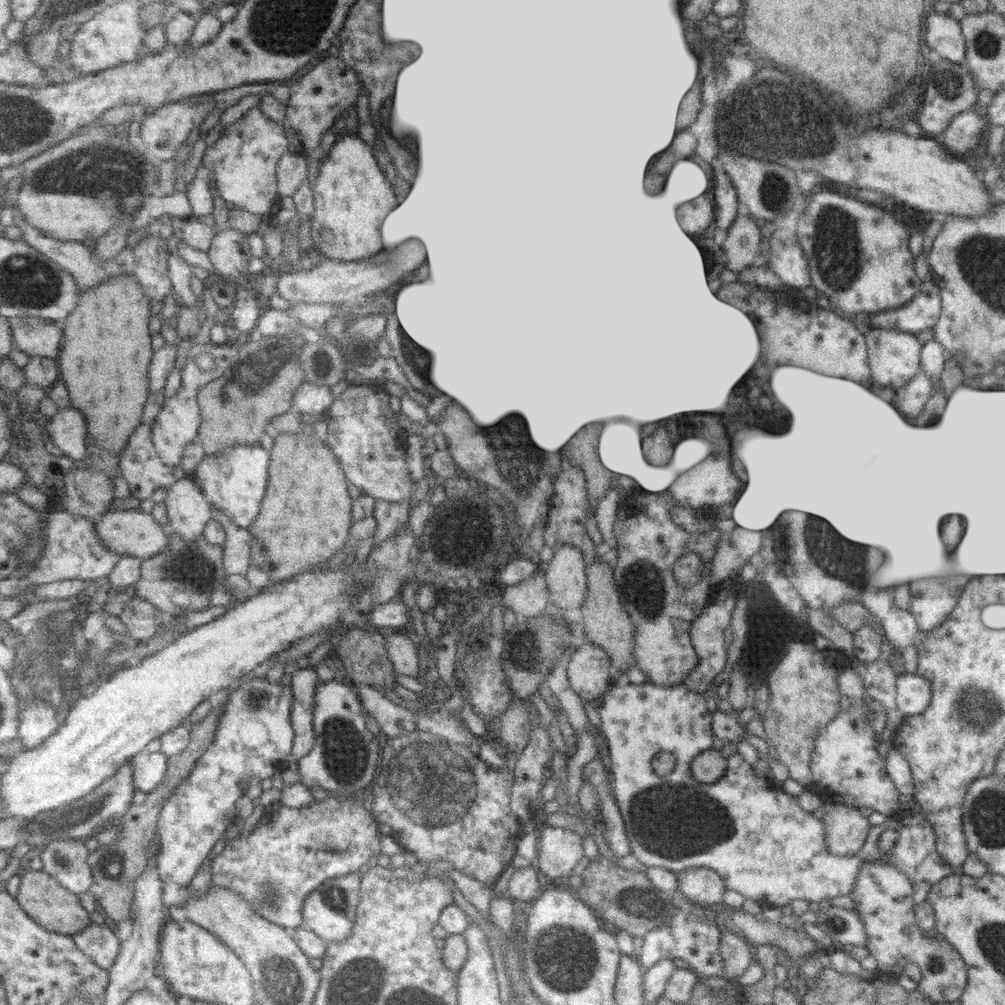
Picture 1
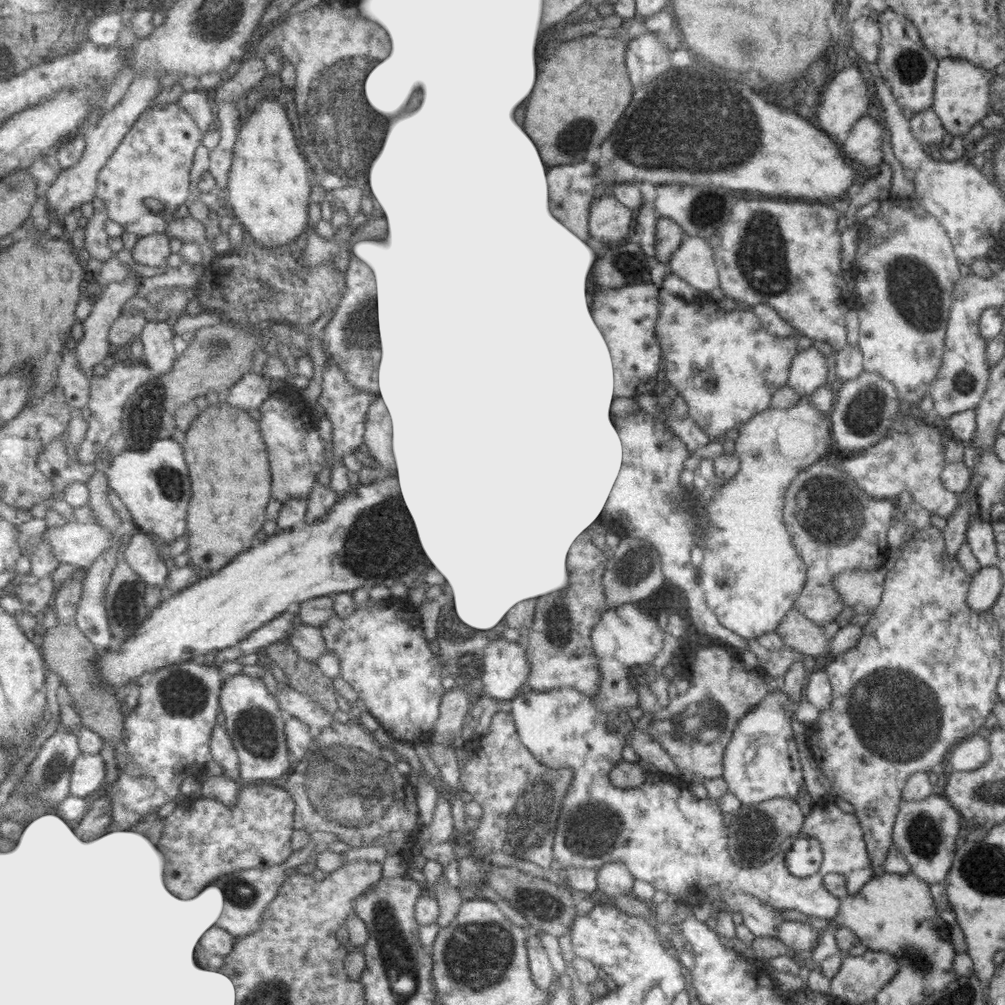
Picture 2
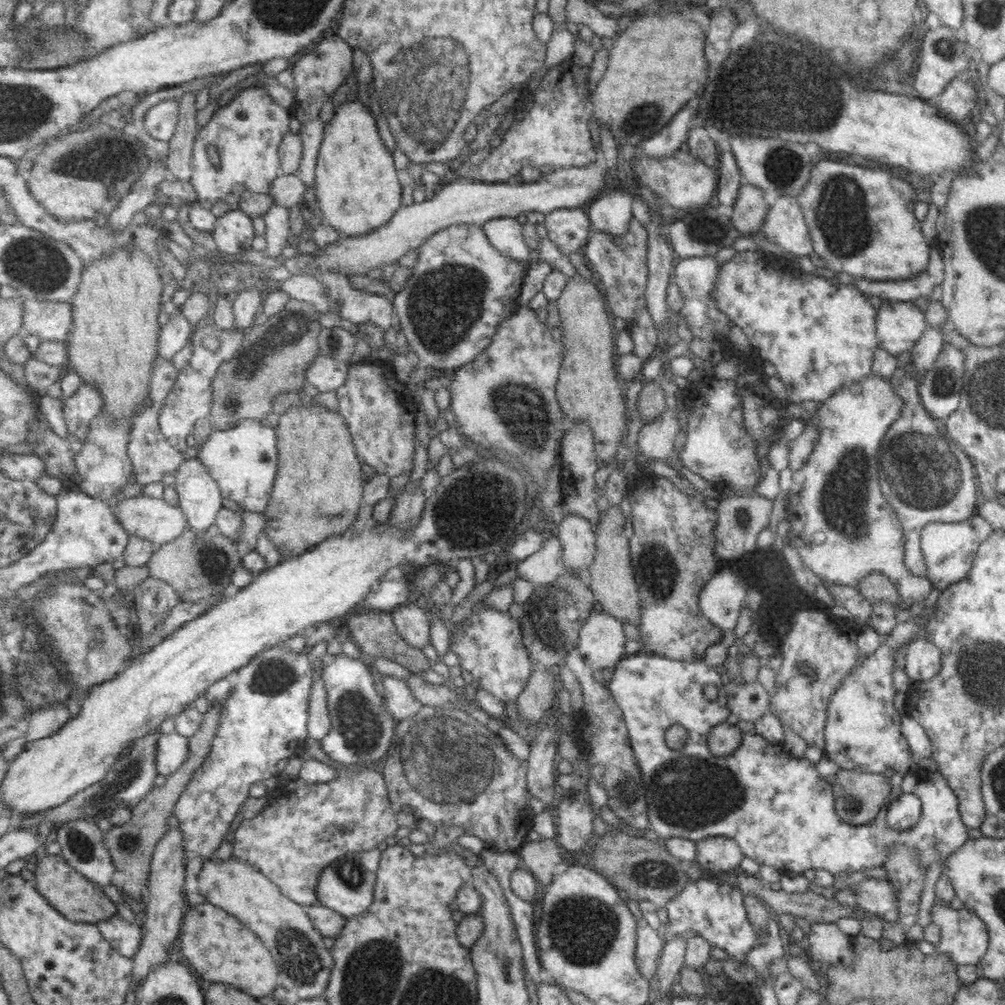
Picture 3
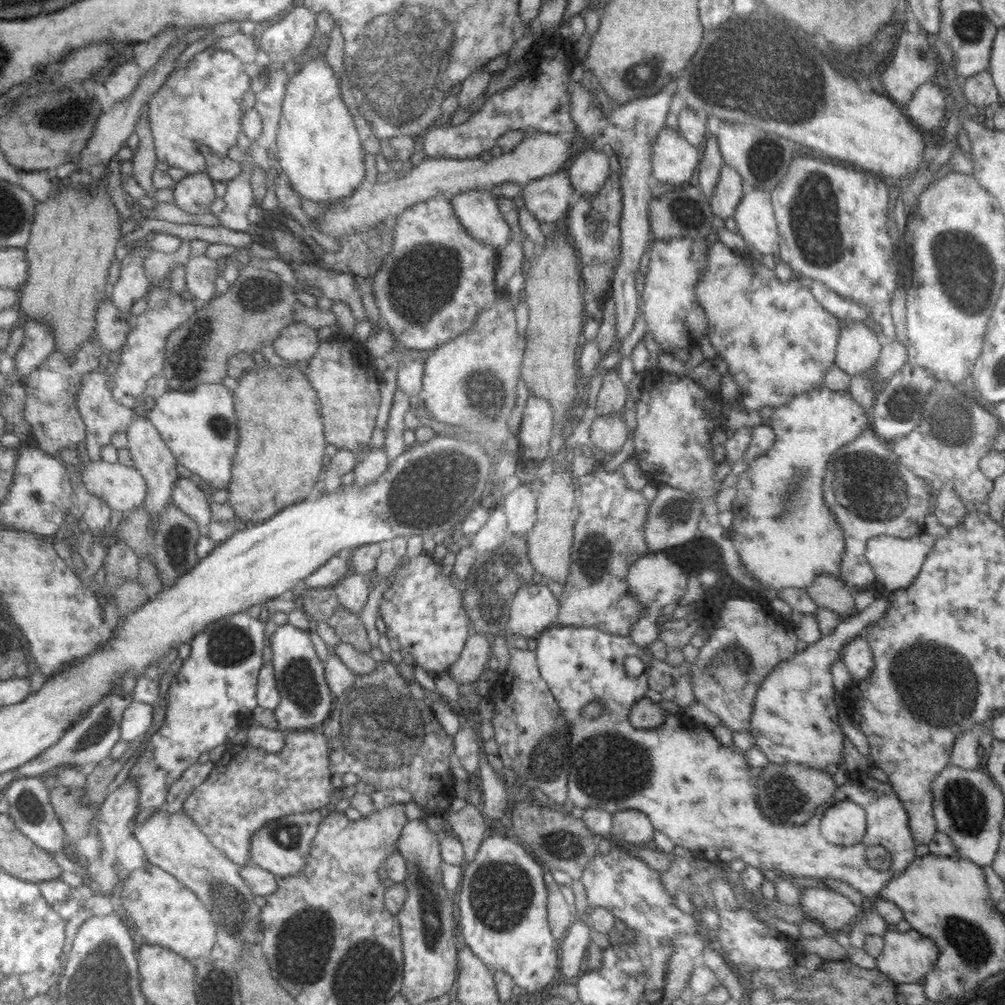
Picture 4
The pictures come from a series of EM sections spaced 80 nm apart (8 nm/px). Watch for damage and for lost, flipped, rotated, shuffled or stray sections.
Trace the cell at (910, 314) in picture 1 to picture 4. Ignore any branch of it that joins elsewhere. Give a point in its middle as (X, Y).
(830, 302)

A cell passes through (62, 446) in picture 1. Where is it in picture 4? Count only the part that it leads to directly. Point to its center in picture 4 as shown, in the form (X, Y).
(40, 344)

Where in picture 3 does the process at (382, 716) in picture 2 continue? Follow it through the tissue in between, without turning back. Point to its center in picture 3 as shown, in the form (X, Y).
(490, 647)

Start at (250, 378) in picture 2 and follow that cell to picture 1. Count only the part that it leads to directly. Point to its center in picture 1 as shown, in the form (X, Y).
(311, 399)

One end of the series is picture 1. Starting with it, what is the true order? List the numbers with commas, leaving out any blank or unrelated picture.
1, 3, 4, 2

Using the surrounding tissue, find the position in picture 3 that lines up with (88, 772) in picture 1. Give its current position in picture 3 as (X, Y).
(103, 757)

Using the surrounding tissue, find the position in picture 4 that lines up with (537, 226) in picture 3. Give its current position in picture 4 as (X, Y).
(512, 200)

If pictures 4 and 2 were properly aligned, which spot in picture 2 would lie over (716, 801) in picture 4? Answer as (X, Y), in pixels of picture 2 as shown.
(693, 850)

